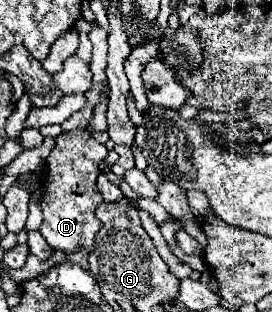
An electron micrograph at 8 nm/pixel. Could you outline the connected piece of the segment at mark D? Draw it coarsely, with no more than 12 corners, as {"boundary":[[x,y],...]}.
{"boundary":[[88,131],[62,133],[42,179],[42,237],[92,251],[104,201]]}

